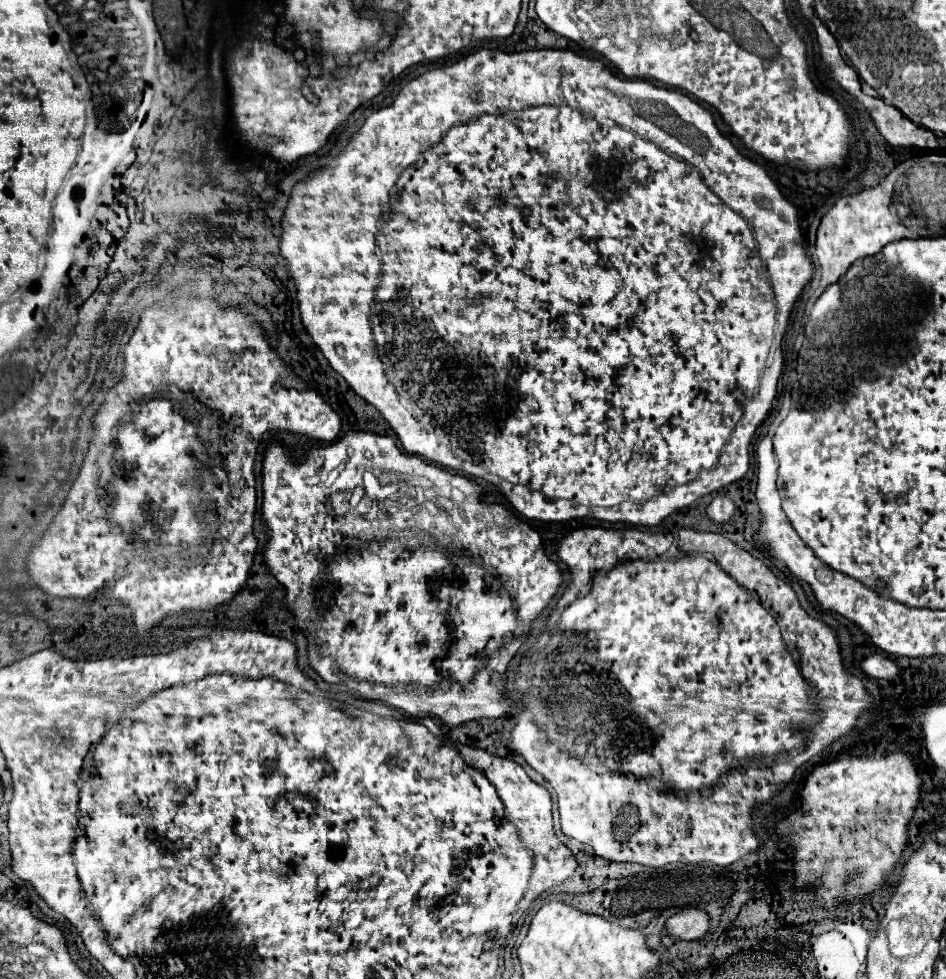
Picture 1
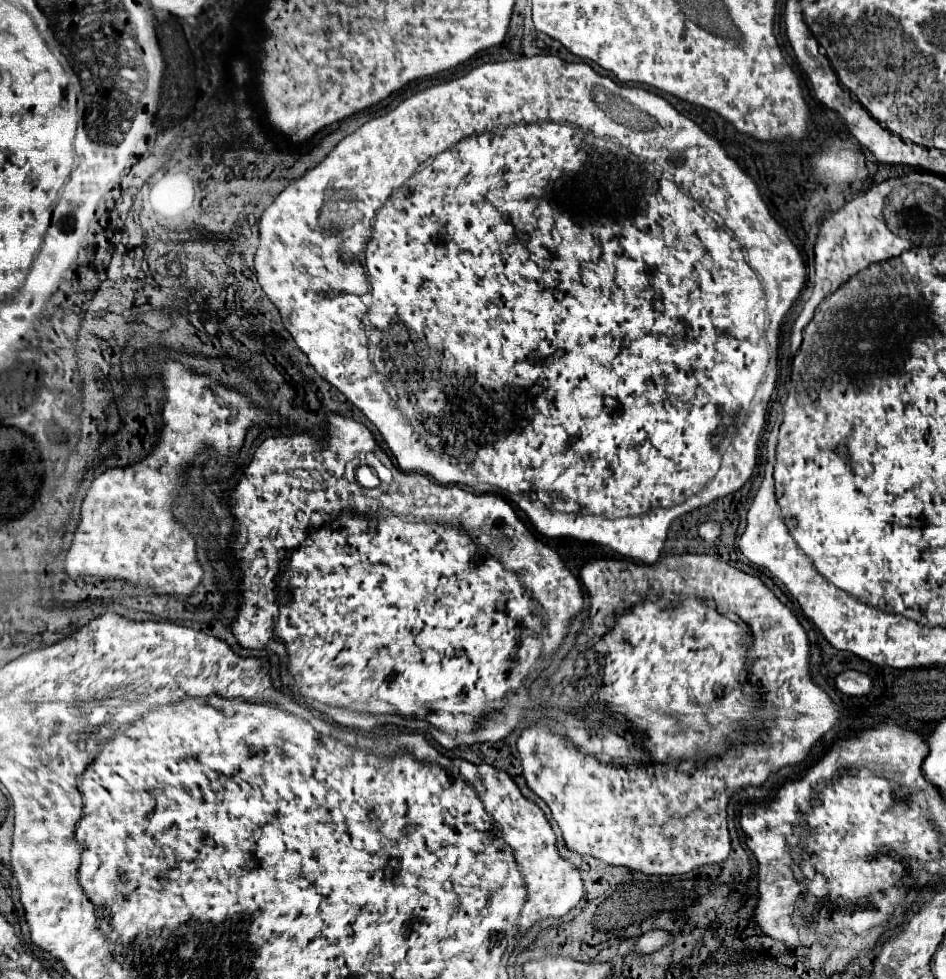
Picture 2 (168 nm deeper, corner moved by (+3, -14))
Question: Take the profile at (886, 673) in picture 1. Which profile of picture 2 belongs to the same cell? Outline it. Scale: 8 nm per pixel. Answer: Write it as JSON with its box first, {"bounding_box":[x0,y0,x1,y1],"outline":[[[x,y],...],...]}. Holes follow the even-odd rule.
{"bounding_box":[835,670,871,696],"outline":[[[845,670],[835,676],[835,688],[847,696],[863,696],[871,690],[871,678],[855,670]]]}

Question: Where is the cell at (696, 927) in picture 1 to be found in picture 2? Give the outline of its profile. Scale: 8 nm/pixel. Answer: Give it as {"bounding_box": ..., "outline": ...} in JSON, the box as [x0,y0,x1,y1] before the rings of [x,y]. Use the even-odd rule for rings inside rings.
{"bounding_box":[637,930,671,954],"outline":[[[647,930],[643,936],[637,938],[637,950],[641,954],[651,954],[665,946],[671,940],[671,936],[665,930]]]}

